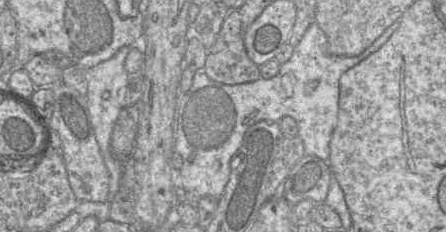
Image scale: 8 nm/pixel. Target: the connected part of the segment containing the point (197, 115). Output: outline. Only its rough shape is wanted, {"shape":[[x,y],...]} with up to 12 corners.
{"shape":[[316,22],[270,79],[194,72],[173,119],[180,178],[219,199],[247,130],[292,117],[328,162],[340,77],[376,52],[333,56]]}

